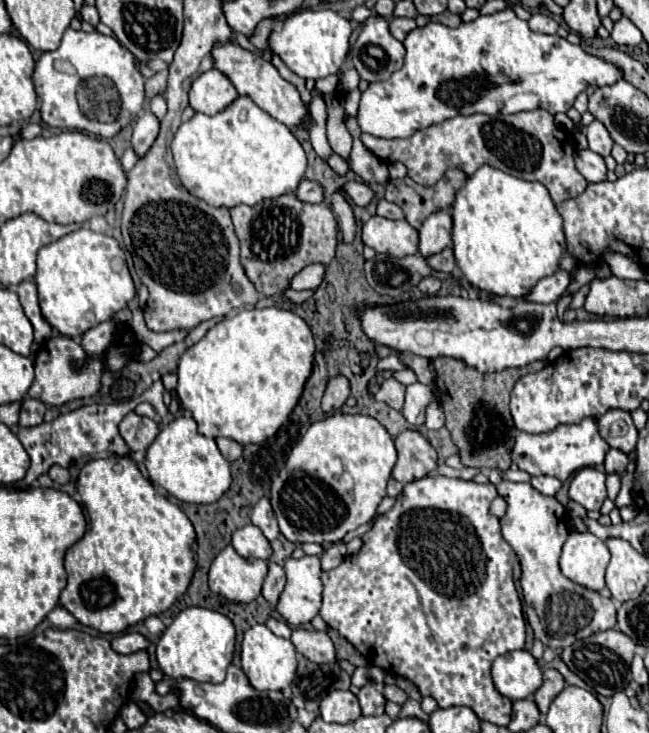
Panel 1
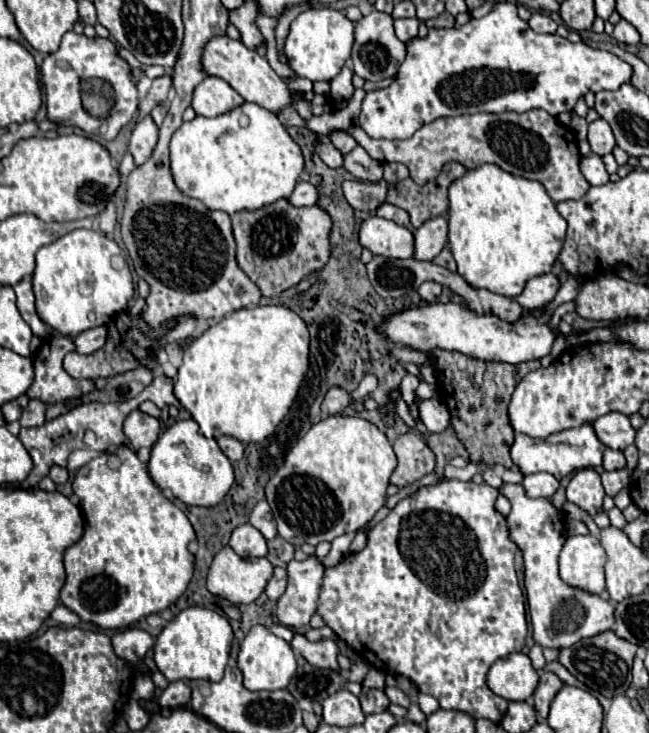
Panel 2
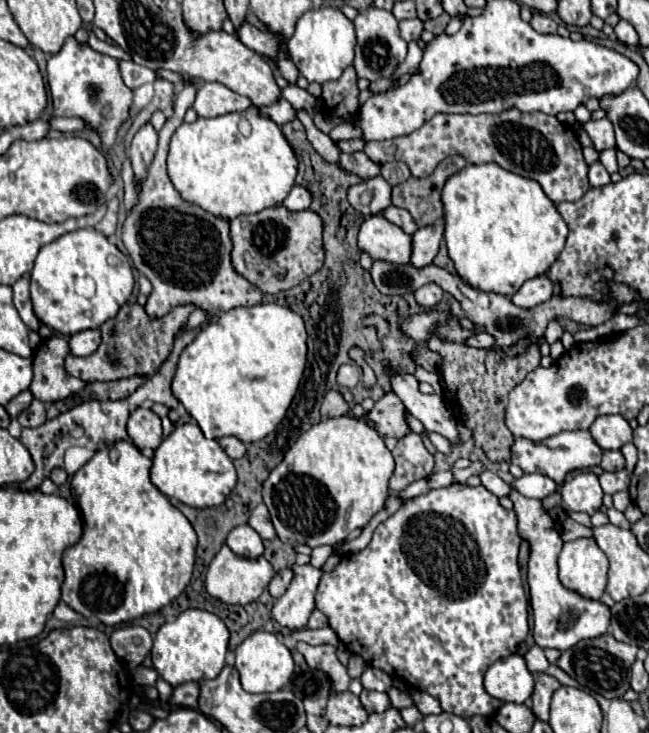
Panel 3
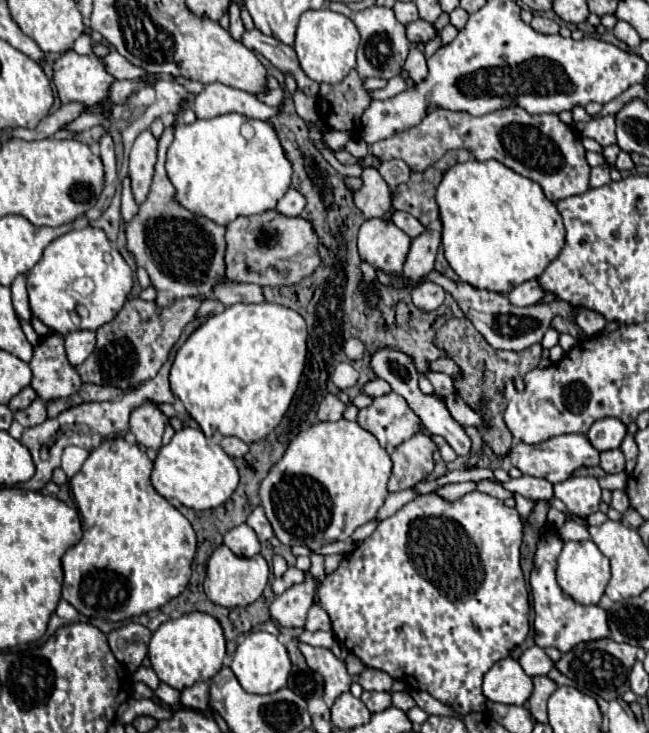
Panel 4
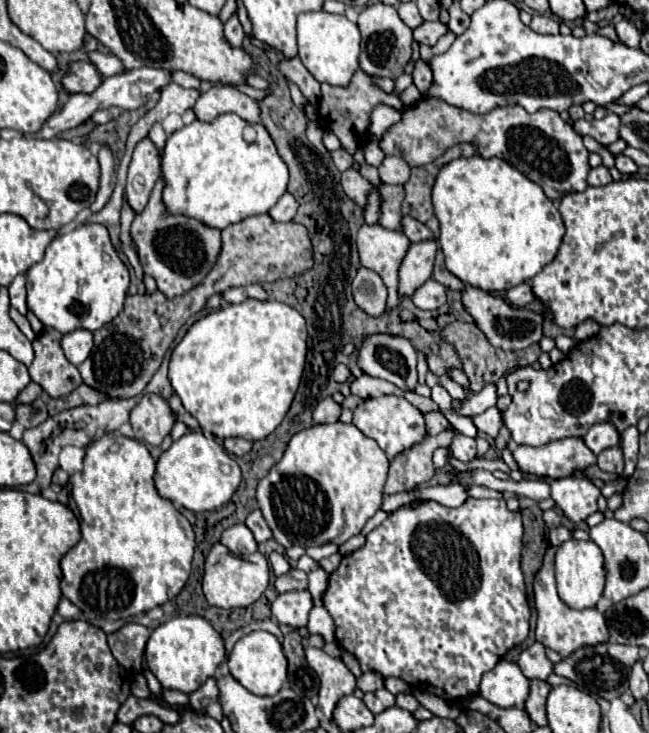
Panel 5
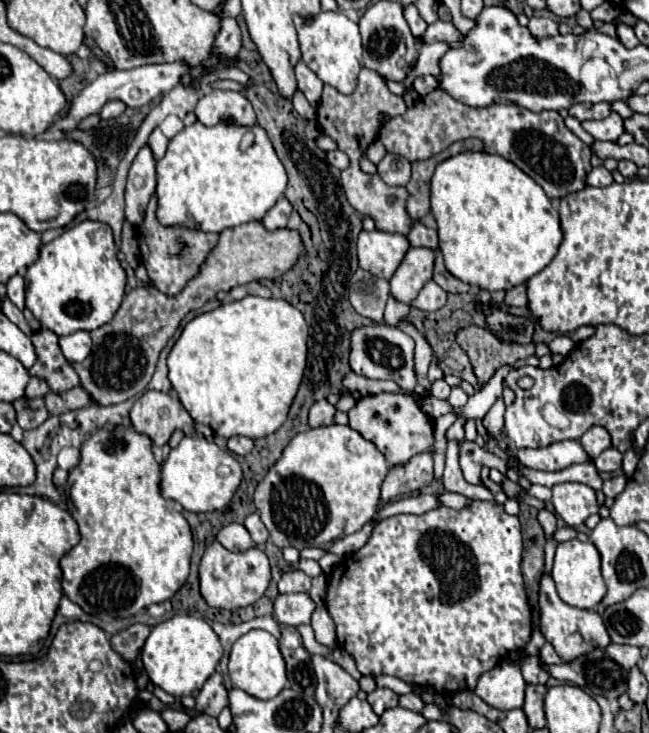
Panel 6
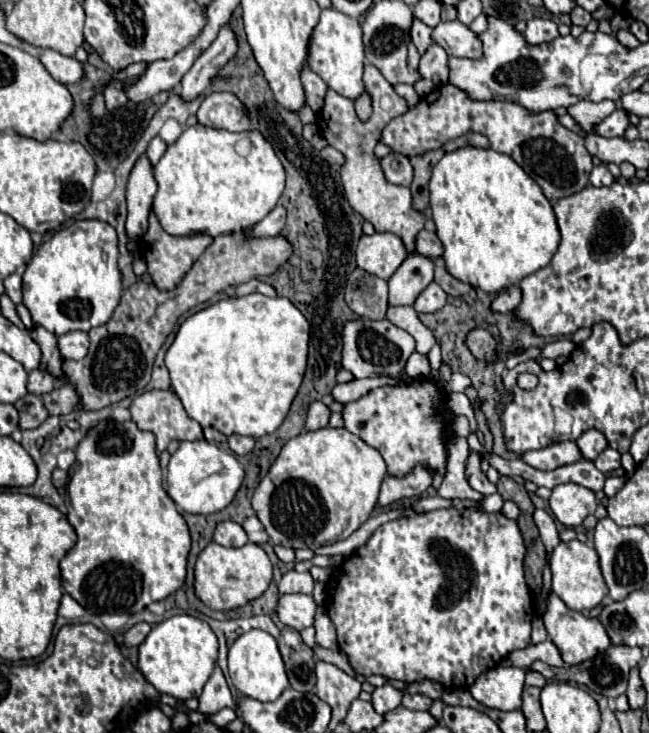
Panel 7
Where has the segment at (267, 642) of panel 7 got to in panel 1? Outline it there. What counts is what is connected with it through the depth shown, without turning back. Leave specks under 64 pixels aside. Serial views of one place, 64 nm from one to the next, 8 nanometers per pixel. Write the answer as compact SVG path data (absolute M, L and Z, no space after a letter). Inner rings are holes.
M256 624L250 630L246 630L242 640L240 660L242 660L242 670L248 676L250 686L256 690L284 690L290 686L290 682L296 676L296 650L292 642L278 638L264 624Z

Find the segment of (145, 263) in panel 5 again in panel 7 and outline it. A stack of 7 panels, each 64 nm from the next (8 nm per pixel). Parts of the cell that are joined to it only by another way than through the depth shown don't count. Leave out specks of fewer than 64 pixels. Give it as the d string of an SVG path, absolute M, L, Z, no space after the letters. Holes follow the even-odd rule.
M150 214L150 228L140 240L142 254L144 254L144 260L148 264L148 272L150 272L152 280L154 280L154 284L160 290L172 290L182 280L184 272L188 270L188 258L198 258L204 252L204 248L208 248L208 244L212 244L212 238L204 236L204 234L168 236L168 232L164 232L164 228L160 228L154 214Z

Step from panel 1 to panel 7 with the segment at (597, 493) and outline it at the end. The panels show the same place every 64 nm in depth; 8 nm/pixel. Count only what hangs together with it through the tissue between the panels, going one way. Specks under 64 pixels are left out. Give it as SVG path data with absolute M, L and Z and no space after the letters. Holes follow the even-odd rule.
M560 484L552 490L550 508L558 522L566 528L578 528L582 520L594 514L598 502L592 490L578 484Z

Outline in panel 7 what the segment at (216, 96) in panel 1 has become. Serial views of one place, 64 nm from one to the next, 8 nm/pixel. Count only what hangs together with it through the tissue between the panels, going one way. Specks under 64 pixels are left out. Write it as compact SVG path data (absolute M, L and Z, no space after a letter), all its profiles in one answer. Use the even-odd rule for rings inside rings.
M230 92L208 94L202 100L196 116L198 116L198 122L208 128L220 128L220 130L230 130L230 132L248 130L244 106Z

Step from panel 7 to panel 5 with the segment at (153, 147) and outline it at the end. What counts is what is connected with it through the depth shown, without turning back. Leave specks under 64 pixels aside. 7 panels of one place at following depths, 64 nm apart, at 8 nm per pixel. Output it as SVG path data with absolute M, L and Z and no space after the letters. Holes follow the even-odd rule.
M154 124L152 126L152 130L150 130L150 134L148 134L148 138L154 142L154 146L156 146L156 150L158 150L158 154L162 154L162 150L164 150L164 146L166 146L166 132L162 130L162 126L160 124Z

